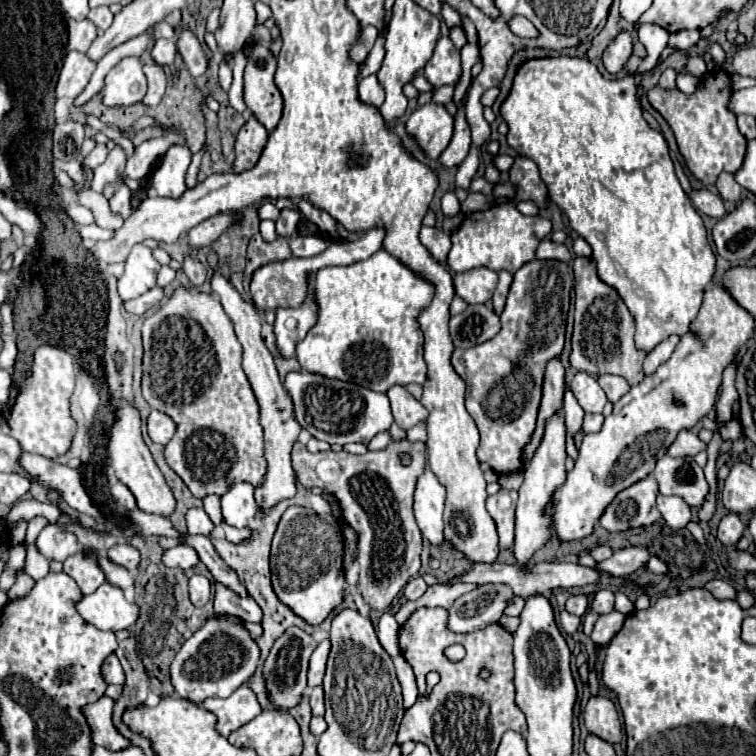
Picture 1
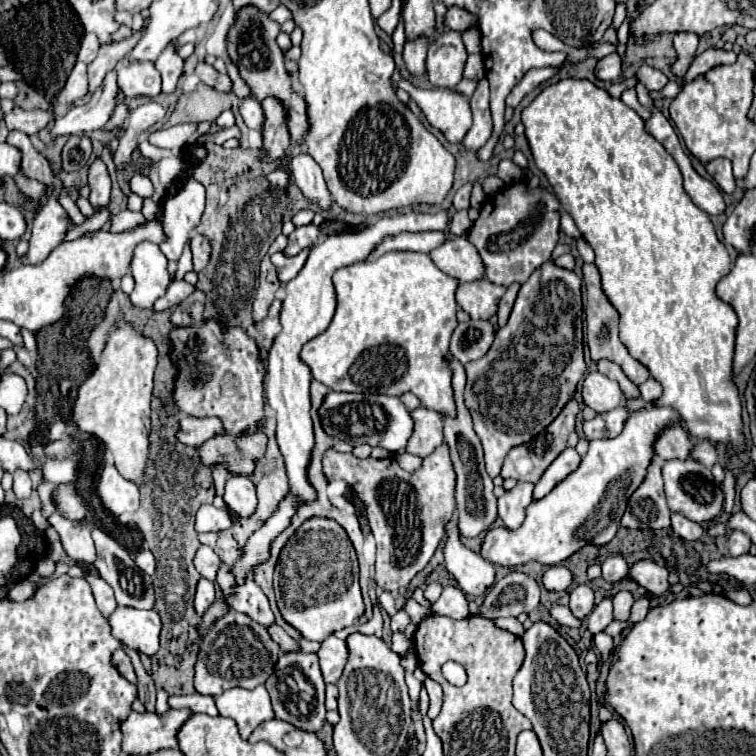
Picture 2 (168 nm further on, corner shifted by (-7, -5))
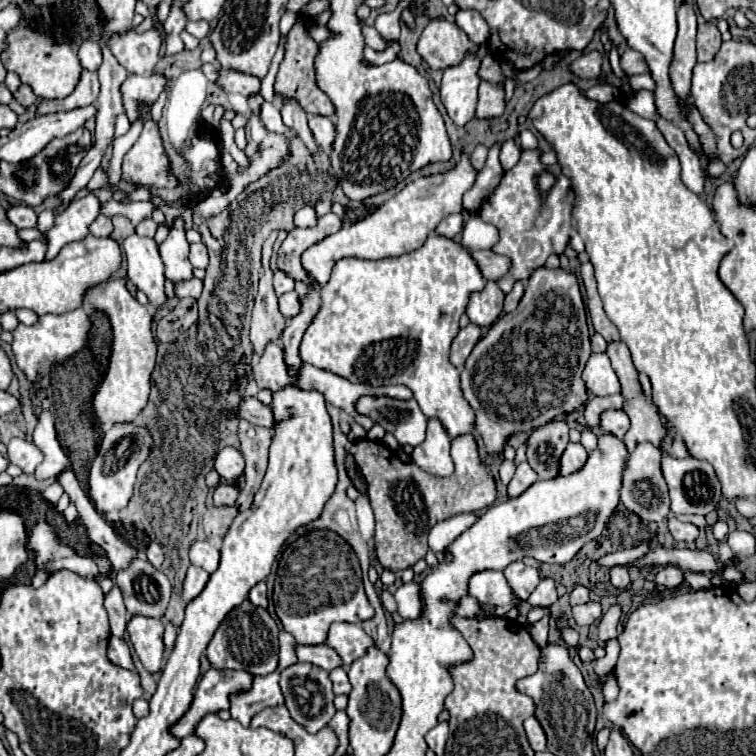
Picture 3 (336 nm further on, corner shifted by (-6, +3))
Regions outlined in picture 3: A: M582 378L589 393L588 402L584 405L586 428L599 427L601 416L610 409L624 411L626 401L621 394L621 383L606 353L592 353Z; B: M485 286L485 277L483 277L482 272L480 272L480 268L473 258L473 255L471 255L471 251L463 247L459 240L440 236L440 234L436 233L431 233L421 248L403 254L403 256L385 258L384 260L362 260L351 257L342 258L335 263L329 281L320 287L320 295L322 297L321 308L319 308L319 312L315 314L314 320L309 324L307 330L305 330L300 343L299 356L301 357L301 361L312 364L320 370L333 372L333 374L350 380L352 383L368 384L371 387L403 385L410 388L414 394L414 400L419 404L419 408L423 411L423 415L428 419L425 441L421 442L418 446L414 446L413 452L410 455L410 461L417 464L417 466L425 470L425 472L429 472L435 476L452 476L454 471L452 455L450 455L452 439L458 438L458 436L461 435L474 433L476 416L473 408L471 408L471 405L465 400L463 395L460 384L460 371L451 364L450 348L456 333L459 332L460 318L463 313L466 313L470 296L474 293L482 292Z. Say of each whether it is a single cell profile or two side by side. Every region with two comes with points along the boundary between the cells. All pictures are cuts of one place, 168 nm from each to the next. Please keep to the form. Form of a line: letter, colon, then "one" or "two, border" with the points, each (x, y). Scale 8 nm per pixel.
A: two, border (620, 393), (604, 395), (589, 396)
B: two, border (428, 419), (435, 418), (442, 425), (444, 431), (452, 438)

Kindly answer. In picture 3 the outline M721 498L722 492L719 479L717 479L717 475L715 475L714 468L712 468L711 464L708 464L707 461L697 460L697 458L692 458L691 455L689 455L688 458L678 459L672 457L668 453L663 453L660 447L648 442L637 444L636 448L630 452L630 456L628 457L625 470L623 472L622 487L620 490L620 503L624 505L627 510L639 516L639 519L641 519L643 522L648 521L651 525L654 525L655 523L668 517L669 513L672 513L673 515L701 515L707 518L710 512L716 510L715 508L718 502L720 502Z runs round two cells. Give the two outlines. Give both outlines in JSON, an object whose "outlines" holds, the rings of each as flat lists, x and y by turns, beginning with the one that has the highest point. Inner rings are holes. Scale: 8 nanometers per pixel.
{"outlines":[[[637,444,628,457,620,490,620,503,651,525,664,520,670,513,668,486,661,471,662,455,661,448,654,444]],[[663,453,661,471,668,486,670,513,673,515,701,515,708,517,716,510,722,498,721,485,715,470,707,461,688,458,678,459,668,453]]]}

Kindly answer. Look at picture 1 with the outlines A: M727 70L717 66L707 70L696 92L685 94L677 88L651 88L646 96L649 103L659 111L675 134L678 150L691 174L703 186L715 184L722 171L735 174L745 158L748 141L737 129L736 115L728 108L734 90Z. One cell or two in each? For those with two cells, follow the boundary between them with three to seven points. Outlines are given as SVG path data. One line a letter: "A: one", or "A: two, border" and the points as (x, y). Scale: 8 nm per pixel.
A: one

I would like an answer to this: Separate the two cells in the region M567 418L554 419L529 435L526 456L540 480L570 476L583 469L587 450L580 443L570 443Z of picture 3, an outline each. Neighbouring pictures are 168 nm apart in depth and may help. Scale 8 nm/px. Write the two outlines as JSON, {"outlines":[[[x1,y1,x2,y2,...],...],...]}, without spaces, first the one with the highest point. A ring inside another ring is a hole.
{"outlines":[[[567,418,554,419,534,430,526,441,526,461,540,480,560,476,560,456,570,443,568,423]],[[569,443,563,455,560,456,560,476,570,476,583,469,587,462,587,450,580,443]]]}

